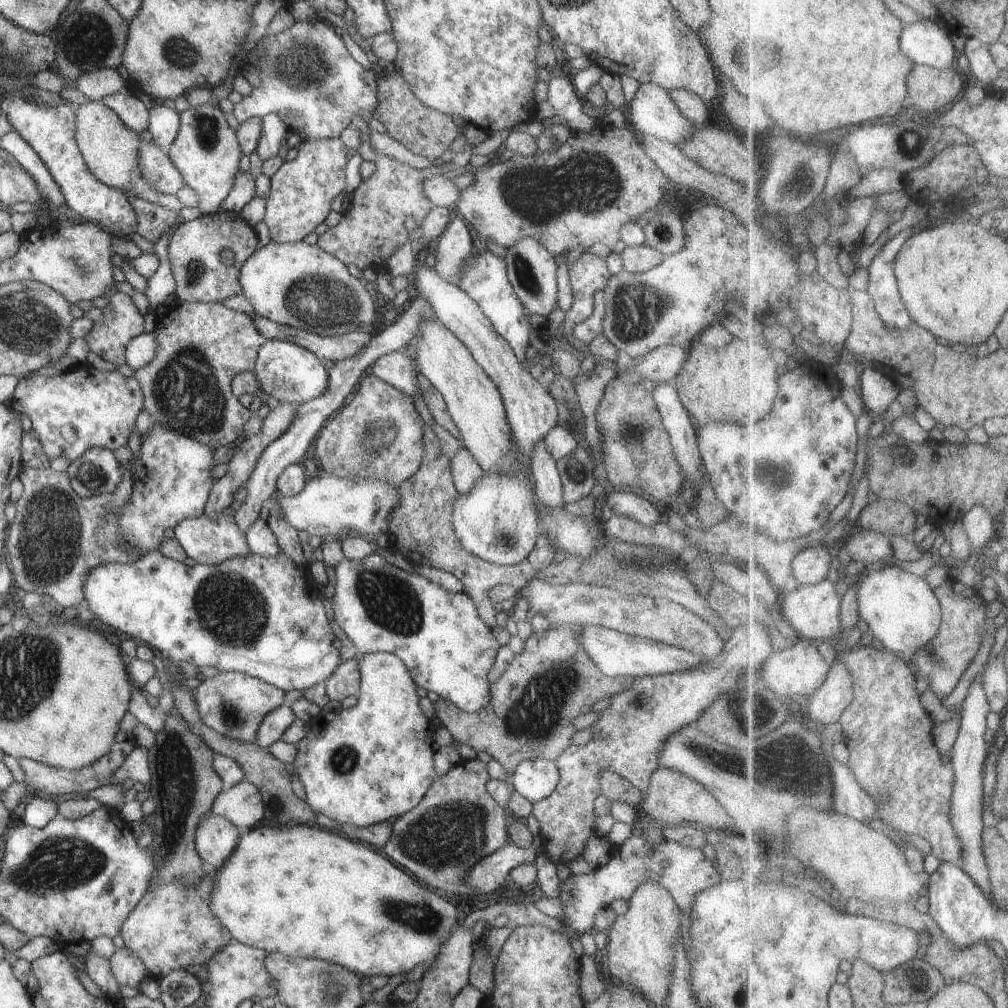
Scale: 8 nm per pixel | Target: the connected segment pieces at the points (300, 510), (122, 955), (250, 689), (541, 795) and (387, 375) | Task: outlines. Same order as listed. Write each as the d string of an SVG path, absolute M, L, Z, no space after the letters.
M321 471L308 477L304 490L293 497L279 494L283 517L295 529L307 532L310 536L342 539L351 533L360 536L380 535L387 532L392 511L400 502L398 487L386 481L368 477L345 479Z
M128 947L116 948L109 958L111 972L119 986L137 987L149 976L140 957Z
M220 671L214 678L204 678L198 688L192 690L199 713L207 727L236 738L236 741L256 743L259 724L265 716L284 702L283 690L266 684L247 674Z
M528 759L516 765L509 781L518 794L534 804L548 798L556 790L559 770L555 761Z
M392 351L382 355L376 359L369 371L370 374L381 378L389 385L409 394L409 397L413 399L418 389L421 394L414 360L408 356L406 351Z

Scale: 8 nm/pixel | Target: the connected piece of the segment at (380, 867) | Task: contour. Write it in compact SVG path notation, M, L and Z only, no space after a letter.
M297 824L297 825L272 825L260 826L260 828L252 828L247 831L244 831L243 835L238 839L236 848L229 854L229 857L226 859L226 862L221 864L220 868L216 869L215 875L213 876L214 884L213 889L210 895L210 910L213 912L213 915L222 923L222 926L225 926L229 930L231 938L237 940L239 943L265 950L267 953L282 953L283 955L289 957L302 957L302 958L315 958L315 959L324 959L330 961L331 963L339 964L340 966L346 966L347 969L358 973L366 981L369 980L374 974L380 974L380 976L394 976L400 972L411 971L416 965L426 964L429 969L430 965L433 965L433 962L437 960L439 955L439 950L442 945L445 944L445 940L452 934L455 929L454 926L459 922L456 907L454 907L448 900L444 900L440 896L436 895L432 890L428 890L425 885L422 885L418 880L414 880L410 874L406 874L402 868L398 868L398 865L395 865L390 859L384 855L374 852L371 847L364 846L364 844L358 843L358 841L353 841L340 835L334 830L330 830L318 824Z

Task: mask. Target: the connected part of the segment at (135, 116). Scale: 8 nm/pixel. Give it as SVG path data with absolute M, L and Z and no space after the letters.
M122 87L116 94L99 100L112 109L130 130L142 134L149 125L149 110L142 100L132 95L131 88Z

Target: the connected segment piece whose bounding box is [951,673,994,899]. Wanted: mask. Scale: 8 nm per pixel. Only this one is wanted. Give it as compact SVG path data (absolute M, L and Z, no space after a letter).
M984 673L978 674L970 696L963 704L962 725L959 736L952 748L952 767L957 774L957 785L953 796L952 818L962 842L965 844L964 870L974 878L991 899L994 899L993 878L985 855L984 824L984 778L986 778L986 762L992 752L989 742L986 742L988 732L988 714L991 704L984 682Z

